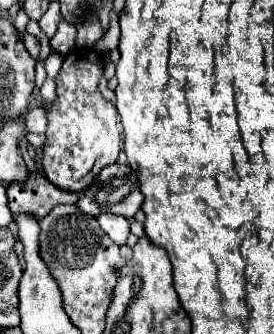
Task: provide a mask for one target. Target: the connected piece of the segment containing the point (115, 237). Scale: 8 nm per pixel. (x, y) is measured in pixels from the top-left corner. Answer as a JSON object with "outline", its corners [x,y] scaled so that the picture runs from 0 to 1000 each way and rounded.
{"outline":[[[376,641],[354,653],[361,677],[376,683],[376,695],[434,737],[449,737],[464,725],[471,707],[471,659],[449,647],[420,647],[420,641]]]}

